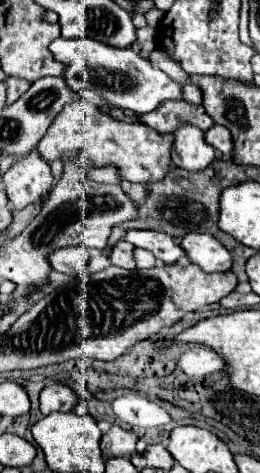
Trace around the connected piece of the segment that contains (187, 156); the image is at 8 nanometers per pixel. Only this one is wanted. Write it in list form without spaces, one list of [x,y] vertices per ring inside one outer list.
[[[180,124],[174,130],[172,162],[184,170],[204,170],[214,160],[214,148],[204,140],[204,132],[194,124]]]

